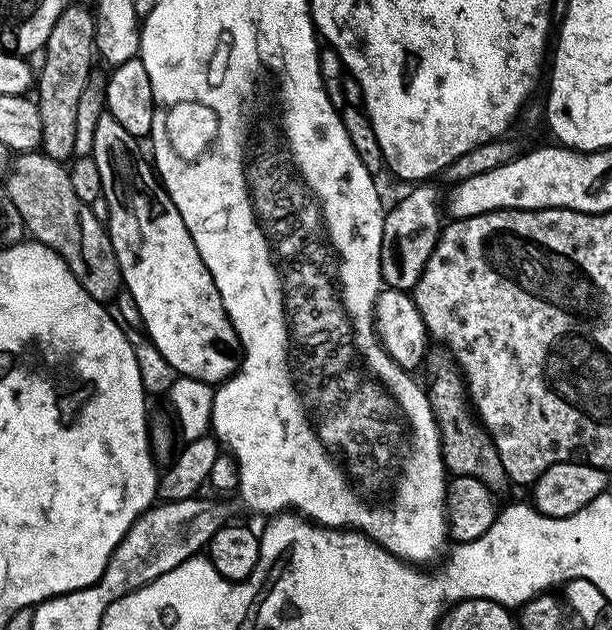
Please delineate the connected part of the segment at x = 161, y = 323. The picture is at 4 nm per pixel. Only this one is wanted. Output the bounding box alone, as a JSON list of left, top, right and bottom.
[92,110,239,386]

